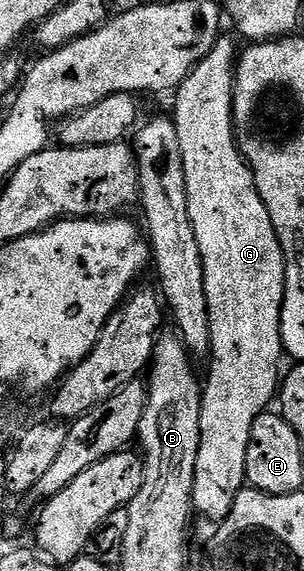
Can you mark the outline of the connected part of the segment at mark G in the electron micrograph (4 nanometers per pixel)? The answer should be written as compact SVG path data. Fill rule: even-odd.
M221 35L214 43L212 50L197 61L190 71L188 78L175 90L176 113L174 120L178 131L179 143L182 147L182 159L186 171L186 195L190 207L190 223L194 223L194 235L198 238L198 247L202 251L202 267L204 268L204 282L206 283L206 303L210 311L210 360L208 365L208 381L203 382L200 394L200 442L198 443L198 463L194 463L194 487L192 488L192 507L197 514L200 513L211 523L225 521L234 507L234 499L246 485L246 447L250 447L250 431L254 431L254 419L258 419L269 408L268 405L277 400L278 390L282 384L282 369L280 373L280 360L285 360L284 340L280 330L280 316L284 306L284 284L286 283L286 267L284 266L284 249L276 234L270 211L262 199L256 186L256 177L252 174L252 166L244 158L240 149L240 142L236 140L236 122L232 120L232 104L236 98L236 63L238 48L228 35Z

